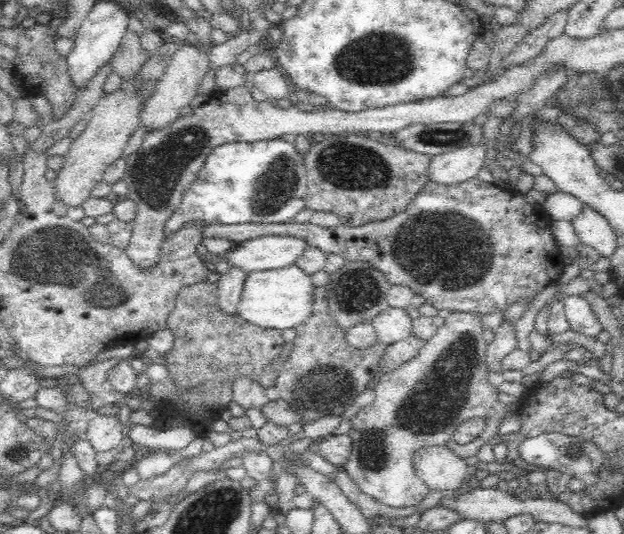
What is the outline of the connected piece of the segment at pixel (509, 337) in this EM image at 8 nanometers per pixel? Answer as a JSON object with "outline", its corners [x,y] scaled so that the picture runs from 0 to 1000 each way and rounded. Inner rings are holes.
{"outline":[[[804,599],[800,612],[792,618],[792,637],[780,644],[779,684],[780,689],[795,697],[795,700],[806,700],[806,676],[827,655],[829,637],[824,618],[824,607],[816,607]]]}

